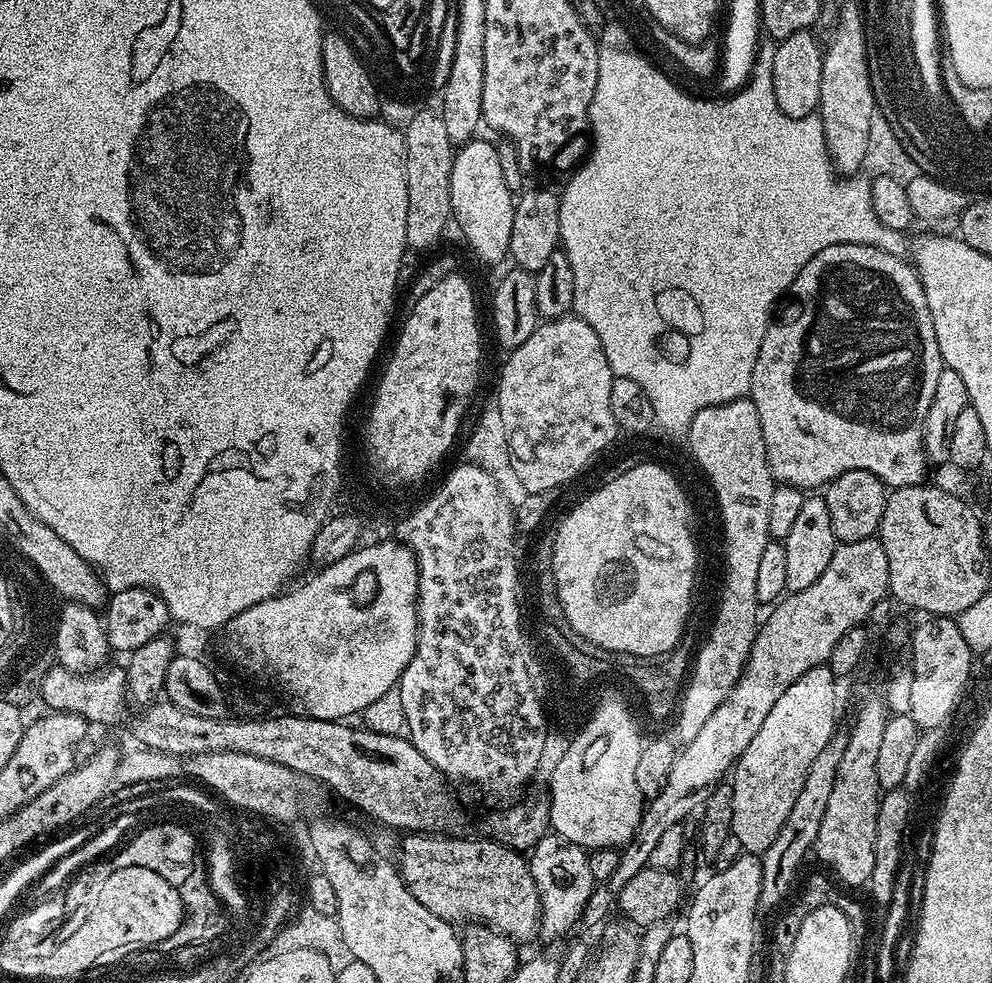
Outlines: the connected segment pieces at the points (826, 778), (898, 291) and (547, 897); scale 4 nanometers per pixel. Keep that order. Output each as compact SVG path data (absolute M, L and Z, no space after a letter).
M837 734L832 737L822 750L822 754L810 766L806 774L804 788L798 790L798 798L794 798L794 807L786 814L786 822L782 822L782 830L778 830L778 838L770 842L770 846L762 853L762 890L760 891L760 908L776 908L788 896L792 888L792 879L804 860L804 855L813 851L818 829L822 826L822 814L826 814L826 805L830 802L830 790L834 790L834 778L838 774L838 762L842 762L842 754L848 745L848 736Z
M835 244L814 254L814 258L802 266L798 278L794 278L790 289L792 305L785 310L780 321L769 323L752 371L750 399L758 410L758 422L762 422L762 438L766 442L766 458L773 481L805 490L820 490L838 478L838 474L846 474L846 470L870 470L870 474L878 477L889 489L925 483L927 476L924 475L930 469L930 461L924 453L924 423L926 414L930 414L930 402L934 402L934 386L938 386L942 361L920 274L906 261L869 244Z
M547 834L532 847L528 861L539 894L541 939L554 940L569 931L570 934L577 927L576 922L583 919L584 908L596 885L587 851L561 836Z

